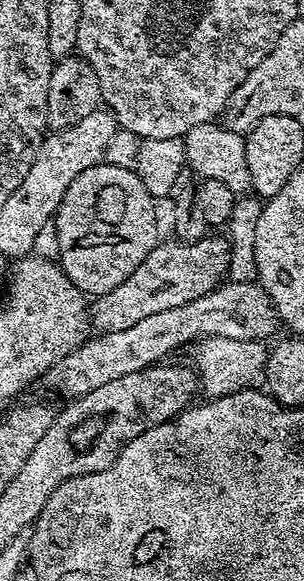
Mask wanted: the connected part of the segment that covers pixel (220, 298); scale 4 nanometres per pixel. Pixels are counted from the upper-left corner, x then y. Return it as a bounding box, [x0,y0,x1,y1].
[44,281,280,400]

